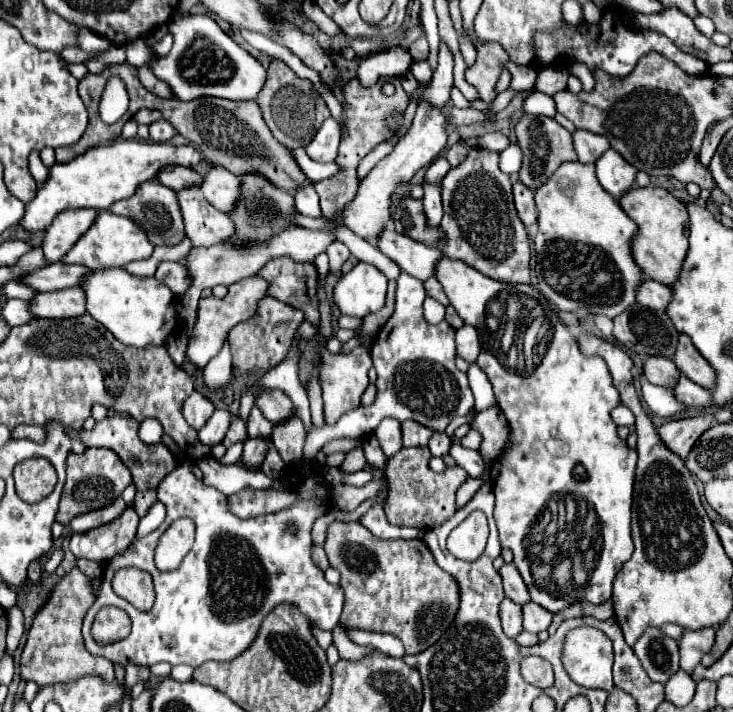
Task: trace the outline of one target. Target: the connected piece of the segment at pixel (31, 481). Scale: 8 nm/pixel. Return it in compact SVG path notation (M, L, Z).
M39 457L18 463L13 470L13 477L17 495L27 503L45 499L57 483L54 467L49 461Z

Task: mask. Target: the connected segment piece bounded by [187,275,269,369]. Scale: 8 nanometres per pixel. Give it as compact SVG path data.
M255 275L255 277L247 277L247 279L241 279L237 283L233 283L229 287L229 293L225 295L225 299L217 299L217 297L207 297L207 299L201 299L199 301L199 315L197 315L197 325L193 329L193 335L189 339L189 349L187 349L187 355L189 355L189 361L193 365L197 365L197 369L203 369L223 347L229 331L237 325L237 323L243 323L247 319L251 319L257 311L257 305L263 297L267 297L267 289L269 289L269 283Z

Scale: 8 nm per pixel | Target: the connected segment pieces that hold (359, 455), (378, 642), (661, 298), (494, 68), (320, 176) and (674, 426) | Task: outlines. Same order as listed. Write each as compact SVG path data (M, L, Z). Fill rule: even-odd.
M357 445L355 449L351 449L351 451L347 453L347 457L345 457L341 469L345 469L345 471L351 473L351 471L359 471L359 469L363 469L365 465L367 465L367 461L365 461L365 455L363 455L363 447Z
M354 629L348 632L348 636L353 642L359 645L371 645L385 655L399 659L405 655L403 643L401 639L397 639L397 635Z
M645 279L637 289L637 303L649 307L649 309L661 309L667 311L671 303L671 289L667 285L661 285L659 281Z
M483 43L477 49L477 61L473 67L465 69L465 79L477 87L483 101L495 99L495 83L503 65L509 61L509 55L499 43Z
M295 149L295 157L297 157L297 163L301 165L303 173L305 173L313 183L323 181L323 179L327 179L327 177L333 177L333 175L337 175L337 173L341 171L341 167L339 167L335 161L333 161L333 163L317 163L317 161L309 159L307 153L305 153L305 149Z
M711 413L699 415L699 417L687 417L687 419L673 419L663 423L657 433L667 449L671 449L681 459L687 459L693 443L701 437L703 431L707 431L715 423L715 417Z

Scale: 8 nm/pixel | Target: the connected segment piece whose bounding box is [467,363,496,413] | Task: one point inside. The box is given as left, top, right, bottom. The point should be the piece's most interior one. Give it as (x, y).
(480, 385)

